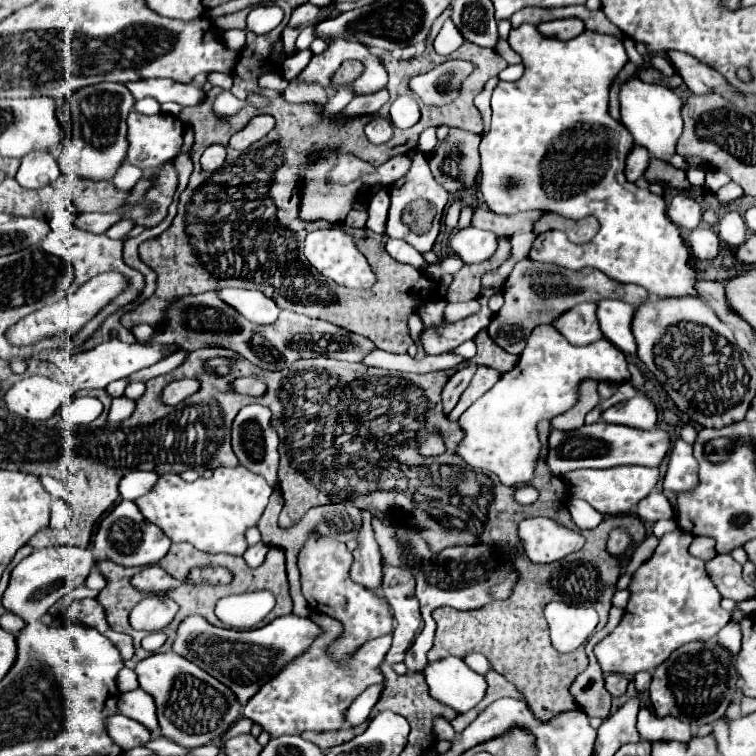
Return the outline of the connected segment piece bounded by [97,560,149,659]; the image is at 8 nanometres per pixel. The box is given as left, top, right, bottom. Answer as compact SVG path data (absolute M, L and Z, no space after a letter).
M103 560L98 563L98 570L107 580L105 589L97 595L97 601L103 605L105 615L107 615L107 623L111 625L113 631L119 633L127 633L133 637L135 643L135 657L137 659L145 659L149 653L141 649L141 639L147 637L145 631L135 631L127 617L131 613L131 609L135 607L135 603L143 597L141 591L137 591L131 585L131 577L135 573L139 573L141 567L123 567L110 560Z

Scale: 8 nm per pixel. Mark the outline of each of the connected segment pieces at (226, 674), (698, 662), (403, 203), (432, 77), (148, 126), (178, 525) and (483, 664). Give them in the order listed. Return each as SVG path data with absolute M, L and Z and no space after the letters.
M293 613L277 617L269 625L251 631L215 627L207 619L191 615L181 621L171 649L173 653L179 653L181 657L193 661L197 667L209 671L221 683L229 685L229 689L233 689L233 693L237 693L239 701L245 705L265 681L269 681L279 669L283 669L293 657L309 649L317 633L319 629L317 625L313 625L313 621L309 621L307 617L297 617Z
M715 639L691 641L675 649L669 659L655 669L649 697L659 717L673 715L689 725L705 725L725 715L725 709L737 691L737 679L735 657L729 649Z
M415 151L409 155L409 159L411 159L411 169L407 171L407 175L389 187L391 207L389 207L385 231L387 231L387 237L403 239L409 245L413 245L419 253L423 253L433 247L439 235L439 223L441 223L443 209L447 205L449 193L441 189L441 185L437 185L437 181L433 179L429 165L427 165L427 157L423 153Z
M449 59L429 73L413 77L409 87L425 105L449 105L461 95L463 81L473 73L475 65L463 59Z
M131 111L129 119L127 119L127 127L129 127L127 129L127 143L129 143L127 161L131 165L135 165L135 167L139 167L143 171L151 171L157 165L161 165L165 161L171 161L177 155L181 155L185 127L183 127L183 123L181 123L179 117L165 115L165 113L147 117L147 115L141 115L137 111Z
M237 465L219 467L213 471L211 479L199 477L193 483L187 483L173 473L159 475L155 487L143 497L135 499L135 503L147 521L161 527L173 543L187 541L199 551L211 555L243 555L247 549L245 529L257 525L271 493L273 487L261 475Z
M480 653L468 655L463 658L463 661L475 672L485 675L492 669L489 661Z

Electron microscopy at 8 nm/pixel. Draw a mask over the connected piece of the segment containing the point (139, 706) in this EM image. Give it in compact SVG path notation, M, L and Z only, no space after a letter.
M143 689L121 693L117 707L125 717L141 721L151 733L159 731L159 721L157 721L157 715L155 715L155 701Z

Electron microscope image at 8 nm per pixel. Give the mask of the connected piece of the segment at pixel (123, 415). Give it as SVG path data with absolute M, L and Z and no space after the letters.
M125 395L117 397L117 399L113 399L111 409L109 409L109 421L115 423L115 421L121 421L121 419L127 419L133 413L133 409L135 409L135 401L125 399Z

